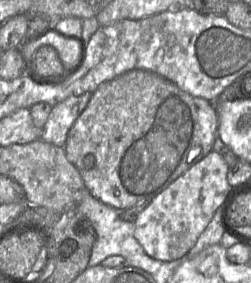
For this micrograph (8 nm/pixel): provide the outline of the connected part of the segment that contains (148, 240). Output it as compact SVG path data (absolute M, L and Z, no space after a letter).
M212 150L151 199L134 222L134 236L150 257L173 261L187 254L231 188L227 181L228 170L229 165L221 155Z

